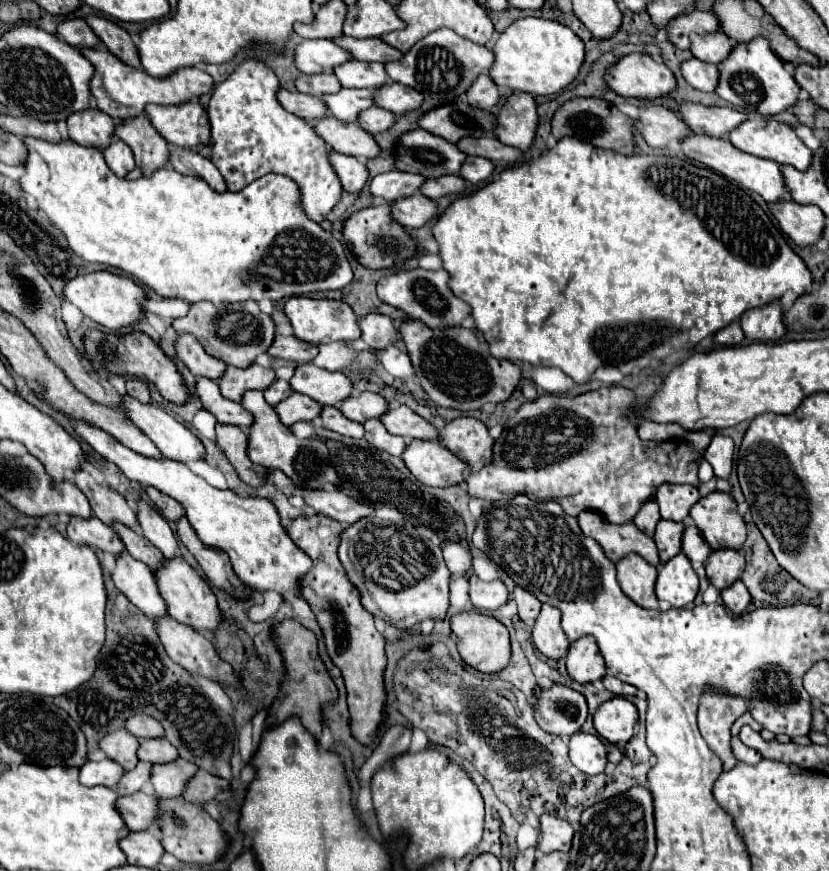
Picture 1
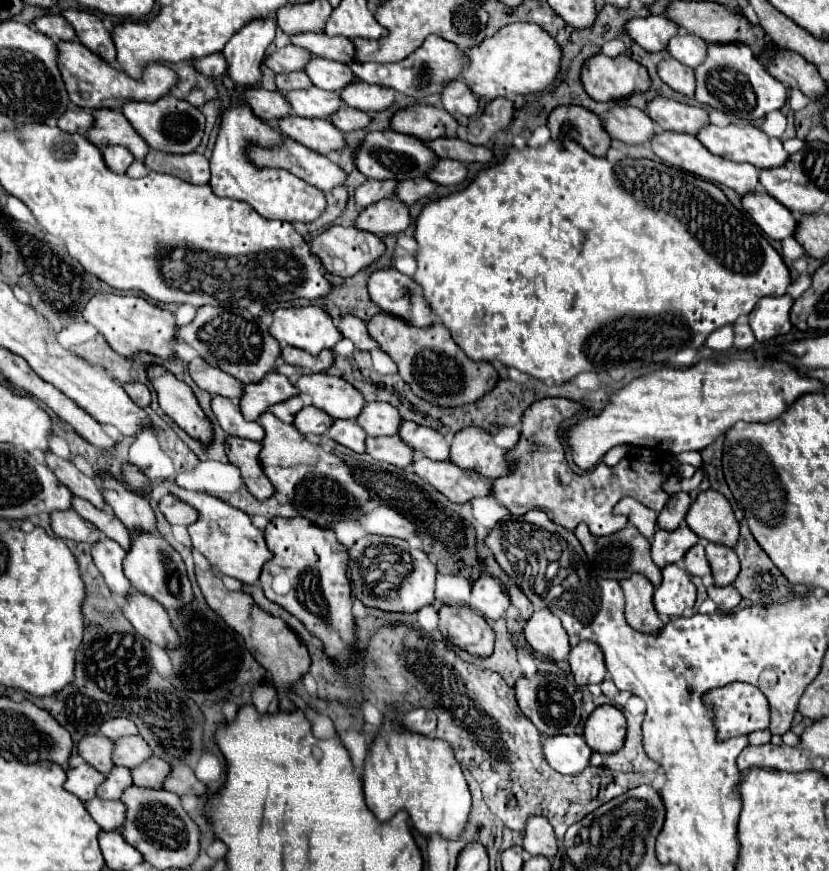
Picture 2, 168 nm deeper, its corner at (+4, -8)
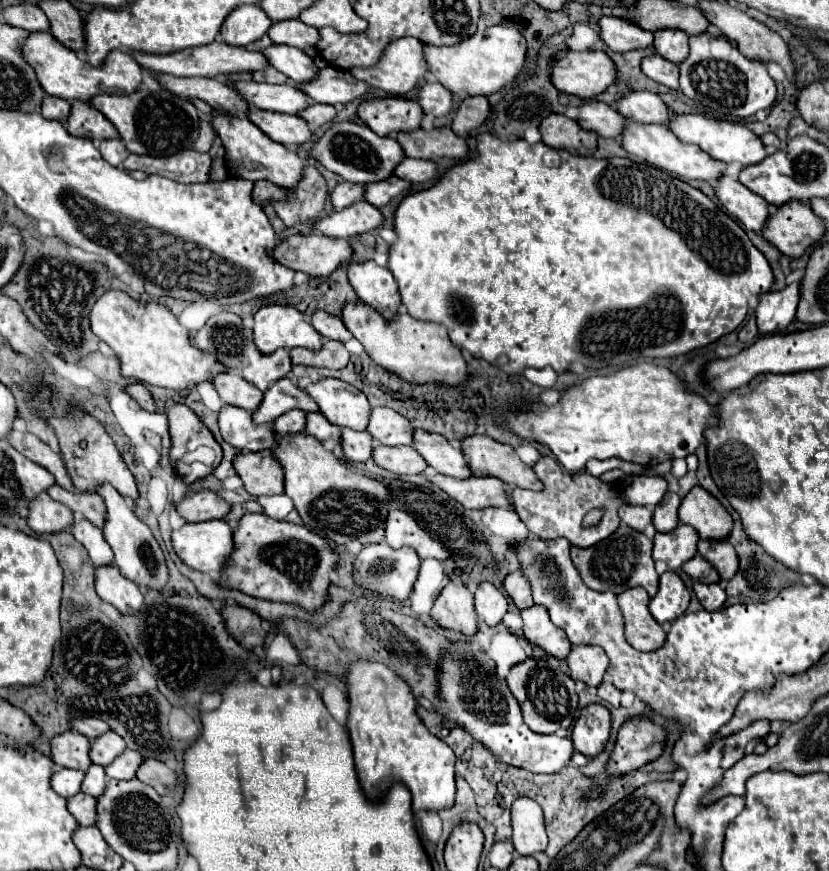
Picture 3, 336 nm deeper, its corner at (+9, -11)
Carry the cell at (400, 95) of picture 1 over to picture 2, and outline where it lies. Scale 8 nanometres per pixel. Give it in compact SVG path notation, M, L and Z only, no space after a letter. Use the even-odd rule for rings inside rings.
M354 79L348 87L340 91L340 99L348 107L354 107L366 113L376 113L394 103L394 89L380 87L380 85L368 85L364 81Z

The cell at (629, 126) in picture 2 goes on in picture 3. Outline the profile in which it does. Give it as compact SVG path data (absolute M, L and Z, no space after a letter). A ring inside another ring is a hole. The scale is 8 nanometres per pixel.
M589 102L581 106L581 114L577 118L581 128L593 130L603 138L619 138L625 130L625 118L611 106L603 102Z

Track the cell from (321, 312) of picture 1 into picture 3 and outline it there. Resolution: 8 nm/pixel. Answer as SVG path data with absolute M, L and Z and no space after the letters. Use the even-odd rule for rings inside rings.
M279 304L263 306L255 314L253 340L263 354L271 354L277 348L295 346L317 352L323 346L321 334L297 308Z

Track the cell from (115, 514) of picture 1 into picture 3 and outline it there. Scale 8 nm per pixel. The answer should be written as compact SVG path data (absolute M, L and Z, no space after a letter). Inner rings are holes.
M15 430L15 432L11 432L9 442L11 442L13 448L17 448L23 456L27 456L27 458L33 460L35 464L47 468L47 470L55 476L55 480L57 480L57 484L59 484L61 488L65 488L65 490L69 490L69 492L77 492L75 486L73 486L73 482L71 482L71 478L69 478L69 472L67 472L67 468L65 468L65 464L63 464L61 454L53 452L53 450L51 450L45 442L41 442L37 436Z

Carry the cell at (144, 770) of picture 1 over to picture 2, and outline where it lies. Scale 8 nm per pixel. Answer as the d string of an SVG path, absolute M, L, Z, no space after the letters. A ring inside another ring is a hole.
M114 767L112 773L106 775L106 779L100 785L100 789L96 789L96 795L100 799L120 799L120 795L124 793L124 789L130 787L130 785L132 785L130 769L126 769L126 767Z

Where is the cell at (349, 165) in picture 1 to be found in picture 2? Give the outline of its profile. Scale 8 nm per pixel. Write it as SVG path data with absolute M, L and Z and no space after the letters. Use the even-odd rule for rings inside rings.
M284 137L284 141L276 147L260 147L260 145L248 145L246 149L248 153L248 161L252 161L252 165L256 165L258 169L262 167L272 167L272 169L288 169L290 173L294 173L296 177L304 179L308 185L314 185L318 187L320 191L328 193L332 191L334 187L338 185L344 185L344 179L346 179L346 173L332 161L328 161L324 155L318 155L316 151L310 151L308 147L304 145L298 145L296 141Z

